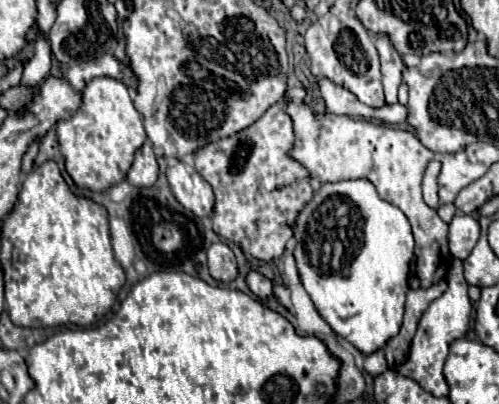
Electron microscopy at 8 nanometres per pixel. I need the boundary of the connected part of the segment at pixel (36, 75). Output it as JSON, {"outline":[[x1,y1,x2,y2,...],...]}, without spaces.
{"outline":[[39,38,35,48,37,48,37,52,35,52,33,60,25,66,25,72,23,72,23,78,21,78,21,84,25,84,27,88,29,86,39,86,39,82,49,74,49,68,51,68,49,42,45,38]]}

